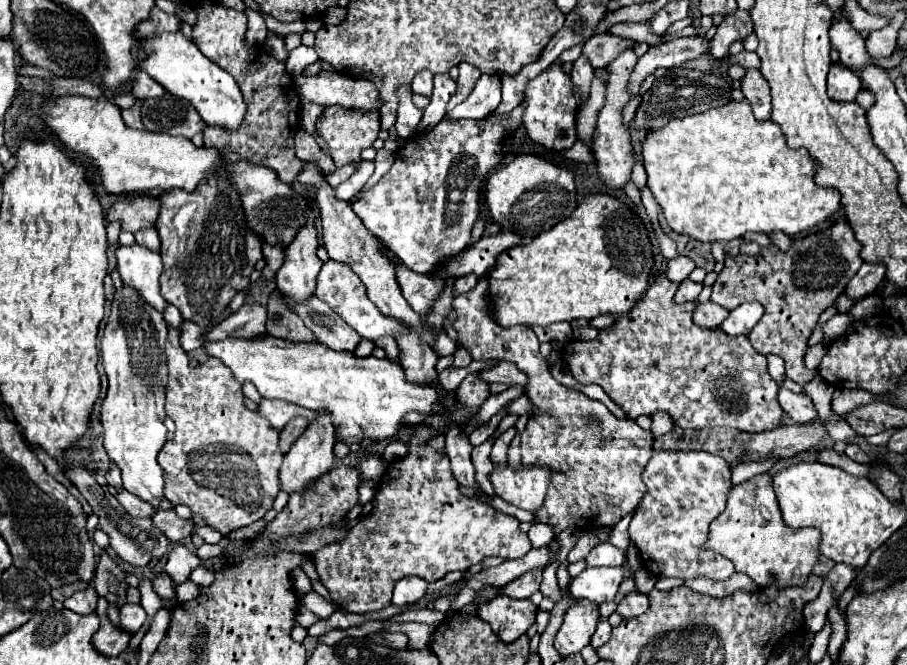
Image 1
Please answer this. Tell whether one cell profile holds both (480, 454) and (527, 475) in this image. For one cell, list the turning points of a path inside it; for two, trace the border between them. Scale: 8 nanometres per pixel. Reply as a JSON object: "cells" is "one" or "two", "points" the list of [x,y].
{"cells":"two","points":[[495,465],[495,468],[491,469],[489,475],[491,487],[494,487],[495,495]]}

